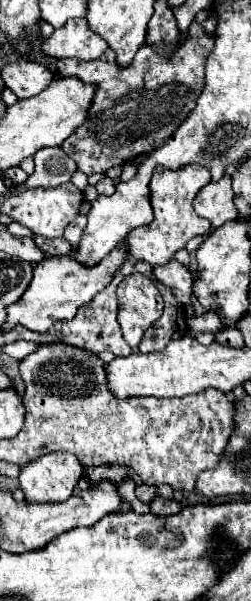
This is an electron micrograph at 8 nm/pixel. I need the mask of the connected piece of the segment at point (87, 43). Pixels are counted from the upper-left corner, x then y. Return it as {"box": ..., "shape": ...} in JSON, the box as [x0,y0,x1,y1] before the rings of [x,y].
{"box":[41,19,107,61],"shape":[[[69,19],[61,29],[57,29],[49,39],[41,39],[41,49],[57,59],[75,57],[81,61],[99,59],[103,51],[107,51],[107,43],[91,27],[87,27],[85,19]]]}

